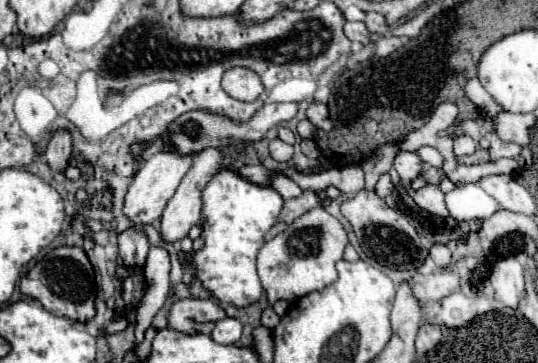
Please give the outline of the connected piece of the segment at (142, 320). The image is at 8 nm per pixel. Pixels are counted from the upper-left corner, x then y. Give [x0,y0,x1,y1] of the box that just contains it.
[135,245,171,345]

